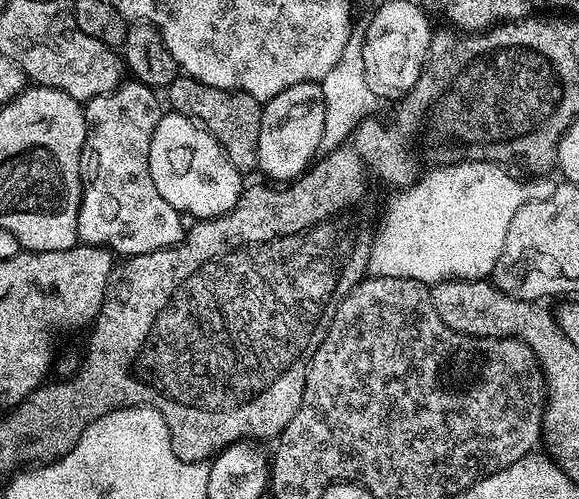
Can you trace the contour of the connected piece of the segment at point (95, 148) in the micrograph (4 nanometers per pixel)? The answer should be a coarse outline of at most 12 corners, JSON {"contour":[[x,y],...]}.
{"contour":[[132,78],[84,104],[82,220],[128,256],[185,217],[150,178],[162,100]]}

